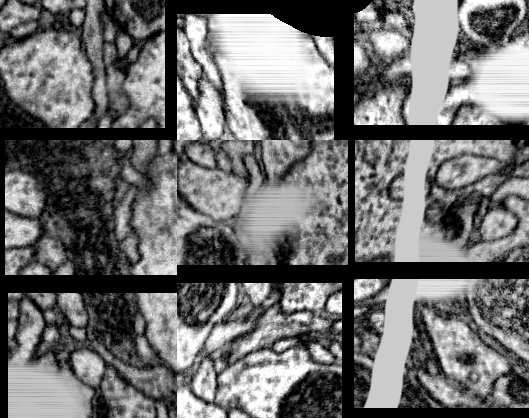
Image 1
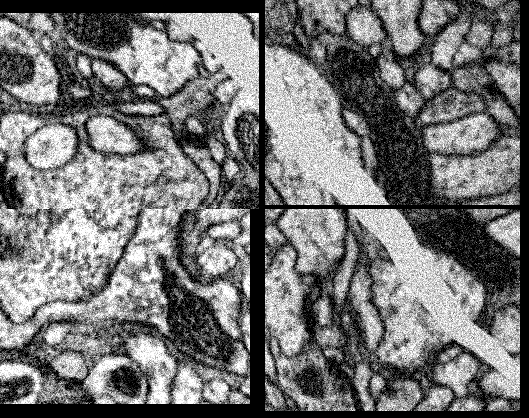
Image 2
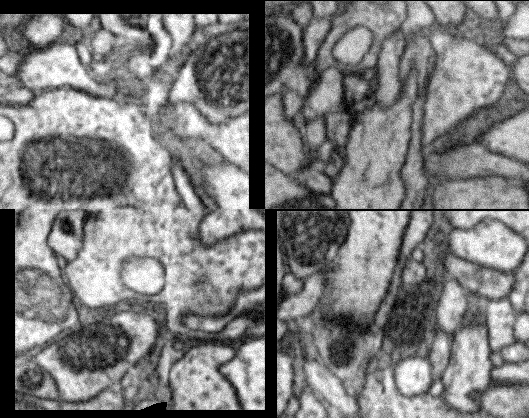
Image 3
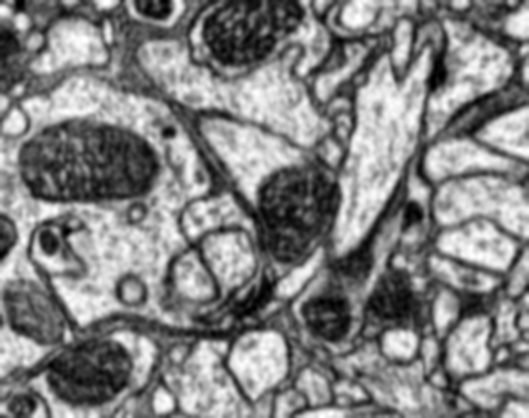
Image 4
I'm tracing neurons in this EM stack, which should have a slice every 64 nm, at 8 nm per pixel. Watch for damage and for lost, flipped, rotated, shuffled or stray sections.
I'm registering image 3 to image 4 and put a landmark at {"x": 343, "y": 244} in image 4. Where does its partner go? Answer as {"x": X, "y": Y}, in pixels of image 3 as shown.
{"x": 364, "y": 252}

